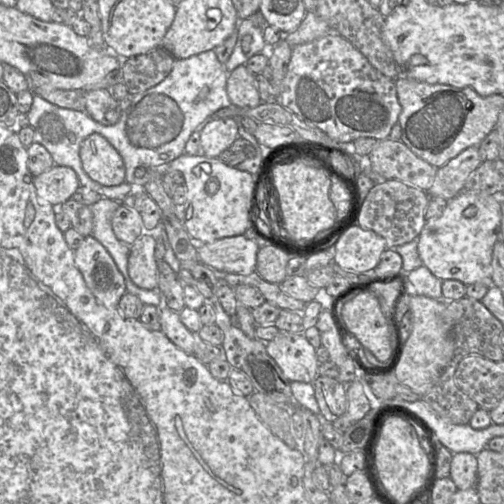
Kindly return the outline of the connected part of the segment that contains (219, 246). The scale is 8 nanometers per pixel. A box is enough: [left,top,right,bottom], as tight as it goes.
[197,235,258,275]

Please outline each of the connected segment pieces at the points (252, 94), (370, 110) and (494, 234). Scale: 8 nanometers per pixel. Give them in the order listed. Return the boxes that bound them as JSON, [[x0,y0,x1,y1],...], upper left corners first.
[[226,64,261,108],[274,34,401,143],[418,190,501,285]]

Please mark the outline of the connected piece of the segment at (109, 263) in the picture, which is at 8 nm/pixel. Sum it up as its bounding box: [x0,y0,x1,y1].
[74,235,126,307]

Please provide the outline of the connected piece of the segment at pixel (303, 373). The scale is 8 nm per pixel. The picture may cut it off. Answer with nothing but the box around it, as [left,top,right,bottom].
[265,331,320,383]

